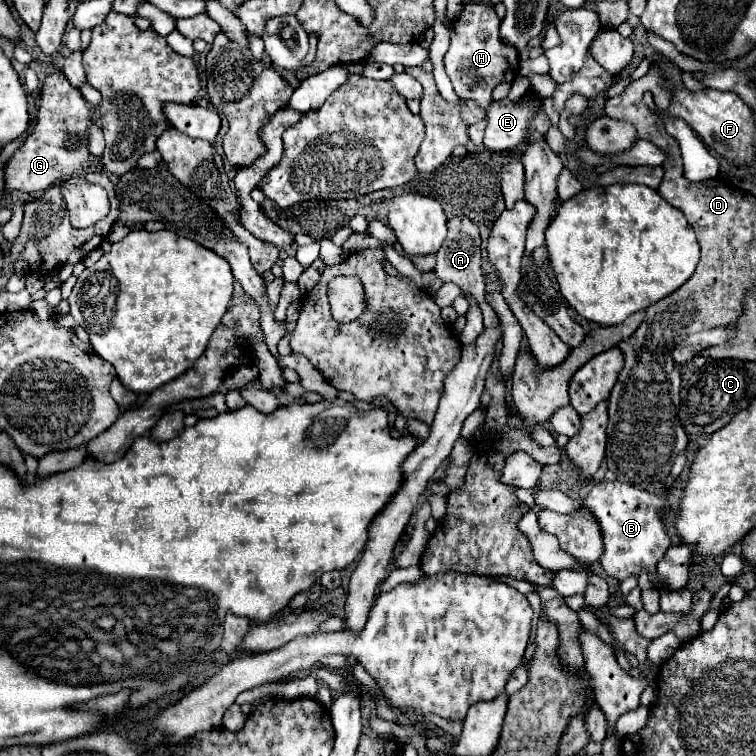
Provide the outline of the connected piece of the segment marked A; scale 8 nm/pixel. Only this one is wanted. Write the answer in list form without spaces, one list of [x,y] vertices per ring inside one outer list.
[[[453,218],[453,220],[449,220],[449,234],[447,234],[443,246],[437,252],[435,274],[443,282],[453,282],[463,292],[473,294],[477,298],[479,308],[481,308],[483,318],[485,318],[485,326],[495,326],[497,324],[495,310],[485,302],[485,280],[483,280],[483,274],[481,274],[481,238],[479,238],[479,228],[469,218]]]

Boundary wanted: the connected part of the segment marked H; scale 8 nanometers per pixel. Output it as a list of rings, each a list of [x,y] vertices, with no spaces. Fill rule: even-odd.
[[[465,4],[459,20],[451,24],[451,46],[445,54],[445,72],[453,82],[455,94],[459,98],[473,98],[487,108],[491,102],[491,92],[499,82],[512,82],[516,72],[509,66],[507,59],[519,59],[515,48],[507,46],[499,38],[501,20],[493,6],[487,4]]]

